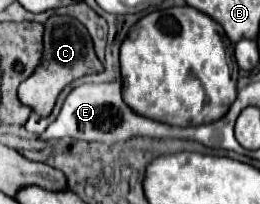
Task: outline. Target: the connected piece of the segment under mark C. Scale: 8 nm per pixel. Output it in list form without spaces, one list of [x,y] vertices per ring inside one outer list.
[[[50,16],[44,24],[44,52],[38,68],[32,72],[28,80],[24,80],[18,88],[18,98],[22,104],[30,106],[38,116],[48,116],[56,104],[58,94],[76,78],[86,74],[102,72],[102,64],[96,58],[92,40],[88,30],[72,16]]]

